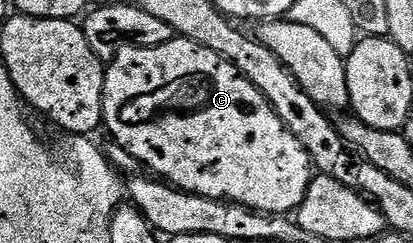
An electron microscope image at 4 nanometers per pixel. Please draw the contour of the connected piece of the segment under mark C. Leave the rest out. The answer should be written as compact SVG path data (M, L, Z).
M174 37L166 45L158 45L150 49L122 49L118 57L113 59L110 66L104 72L104 121L103 126L113 135L119 146L126 148L141 165L148 167L153 176L167 181L171 186L180 188L181 191L189 191L191 195L201 195L211 199L222 199L233 203L241 203L249 207L251 211L261 211L263 215L288 215L295 212L302 205L306 197L308 187L314 178L312 158L306 153L306 149L294 137L294 133L288 131L288 126L278 117L276 110L268 104L268 99L263 93L247 79L229 59L222 58L218 53L206 49L201 43L193 39Z

